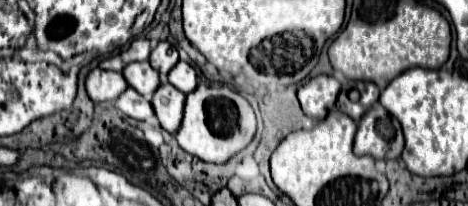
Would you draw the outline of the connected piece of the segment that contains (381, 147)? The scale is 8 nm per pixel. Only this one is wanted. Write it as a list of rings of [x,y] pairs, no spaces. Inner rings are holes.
[[[374,103],[362,117],[356,137],[354,153],[372,155],[374,159],[398,159],[404,149],[402,127],[380,103]]]

